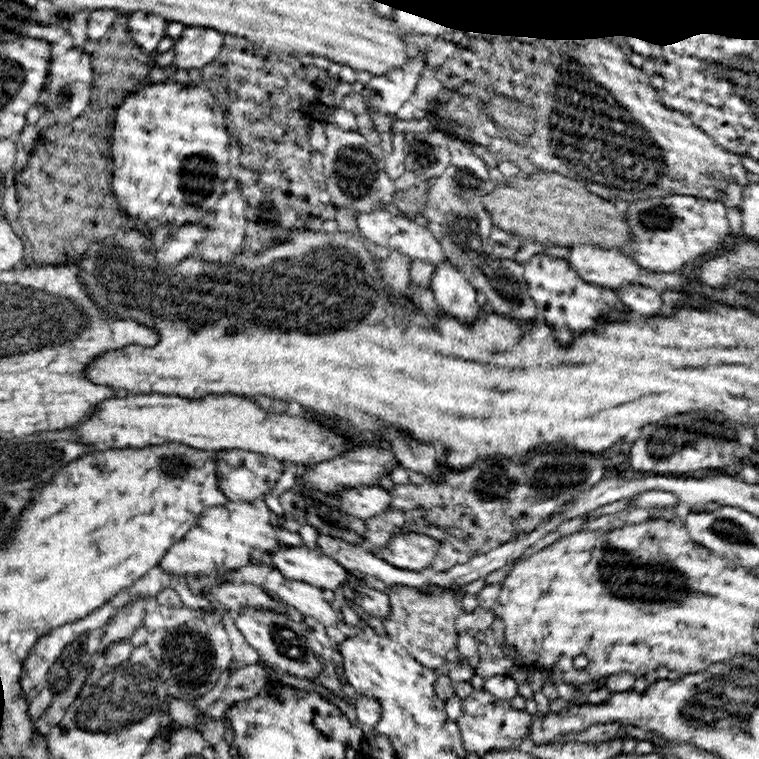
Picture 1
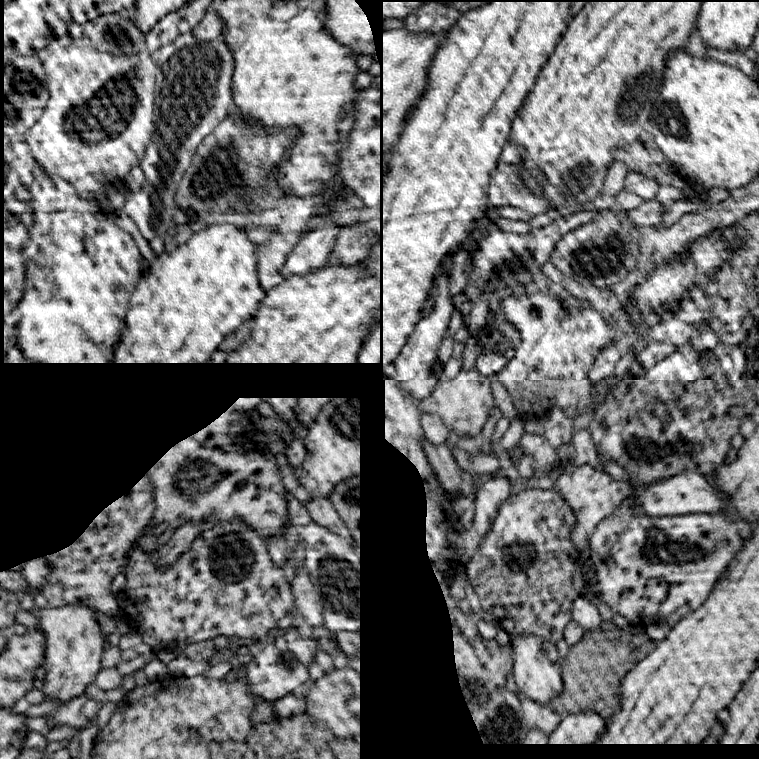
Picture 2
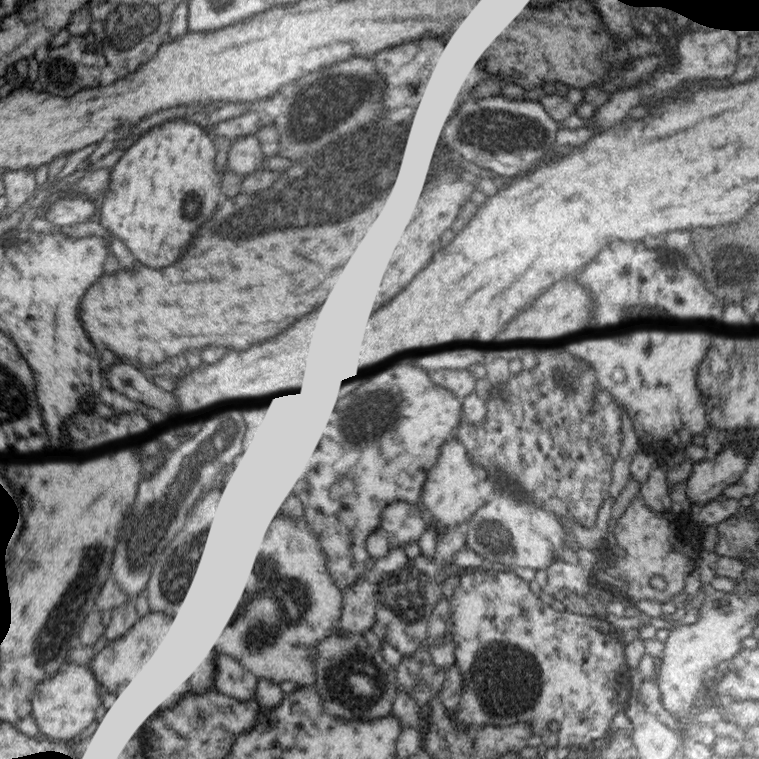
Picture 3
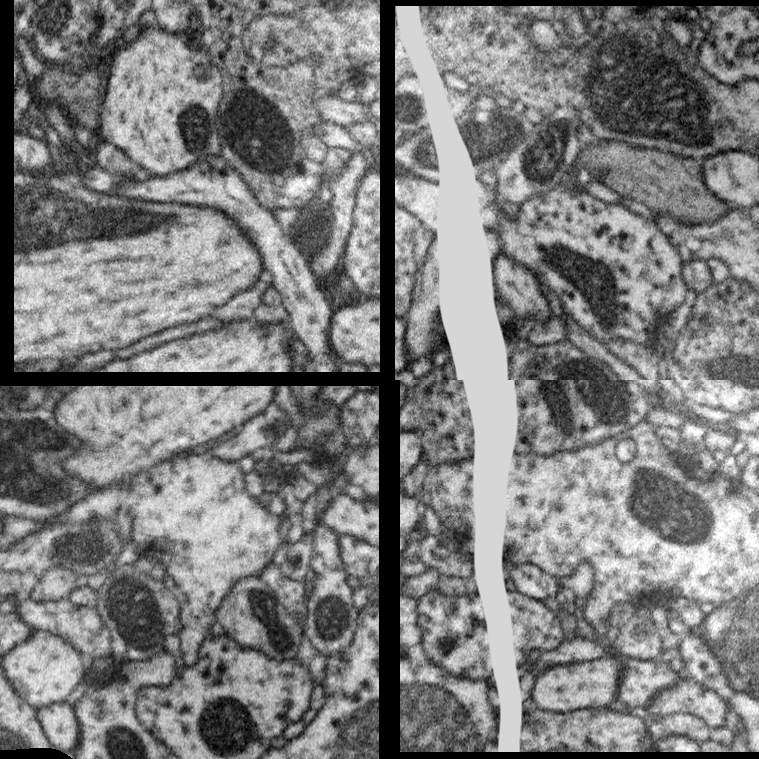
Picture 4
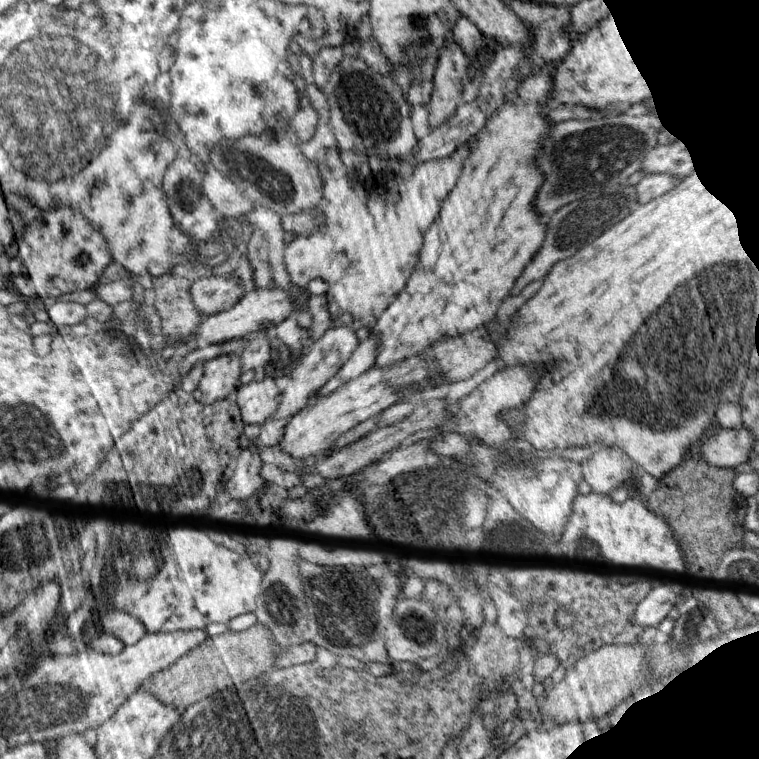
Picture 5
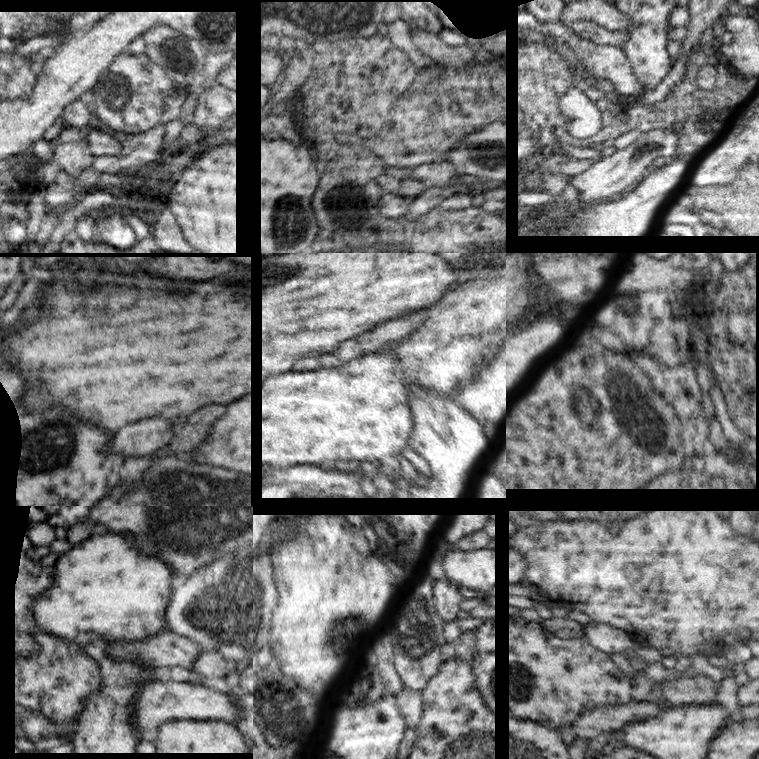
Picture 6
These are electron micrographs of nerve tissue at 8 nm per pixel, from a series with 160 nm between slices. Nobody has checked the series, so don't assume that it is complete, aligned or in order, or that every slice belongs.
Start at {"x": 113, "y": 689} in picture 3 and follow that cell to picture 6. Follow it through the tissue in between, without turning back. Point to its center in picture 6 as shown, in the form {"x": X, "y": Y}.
{"x": 178, "y": 701}

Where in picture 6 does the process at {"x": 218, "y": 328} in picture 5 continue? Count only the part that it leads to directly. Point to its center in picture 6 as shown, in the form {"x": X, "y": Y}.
{"x": 478, "y": 570}

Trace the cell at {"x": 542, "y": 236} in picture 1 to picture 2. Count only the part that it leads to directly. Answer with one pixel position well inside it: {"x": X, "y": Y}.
{"x": 592, "y": 671}

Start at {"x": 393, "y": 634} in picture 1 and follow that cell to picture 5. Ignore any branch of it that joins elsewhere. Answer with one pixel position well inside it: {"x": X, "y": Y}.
{"x": 179, "y": 317}

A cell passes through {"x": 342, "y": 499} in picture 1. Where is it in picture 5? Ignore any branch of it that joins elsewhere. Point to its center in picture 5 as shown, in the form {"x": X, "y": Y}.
{"x": 258, "y": 401}

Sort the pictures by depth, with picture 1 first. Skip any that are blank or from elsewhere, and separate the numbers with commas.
1, 5, 4, 6, 2, 3

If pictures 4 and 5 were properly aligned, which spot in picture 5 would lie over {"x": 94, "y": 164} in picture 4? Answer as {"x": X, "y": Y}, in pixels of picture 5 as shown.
{"x": 637, "y": 469}

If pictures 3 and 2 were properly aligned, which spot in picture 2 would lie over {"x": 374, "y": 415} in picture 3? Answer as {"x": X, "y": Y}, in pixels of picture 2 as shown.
{"x": 75, "y": 313}

